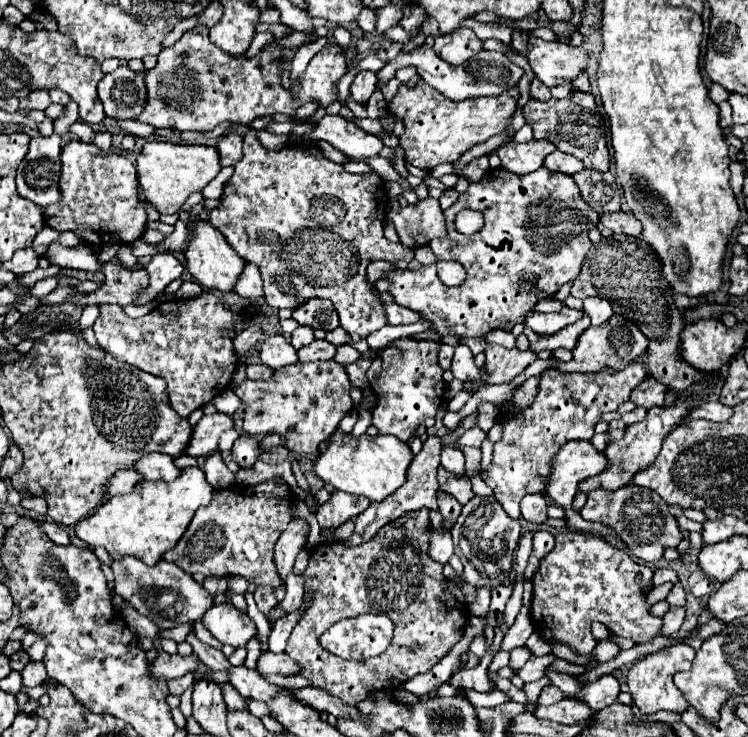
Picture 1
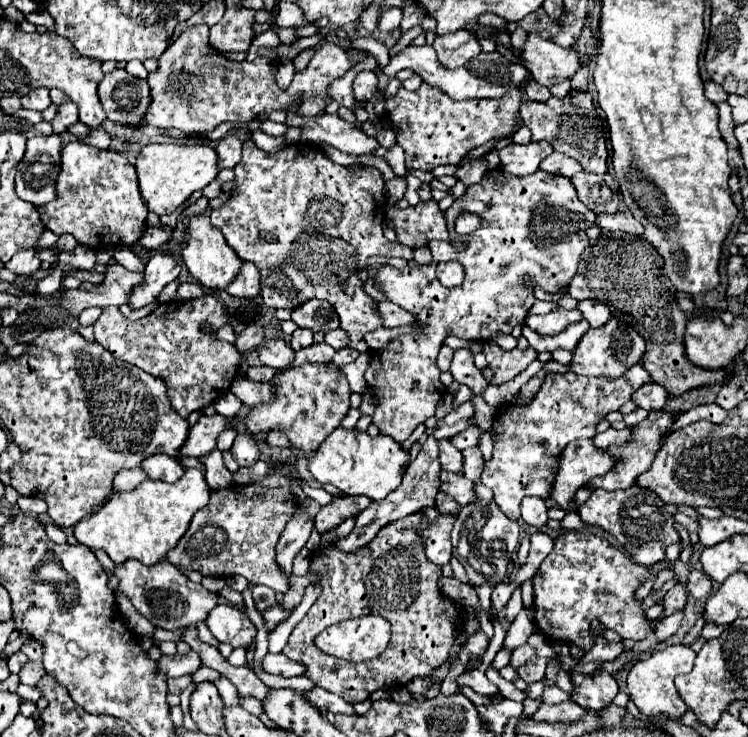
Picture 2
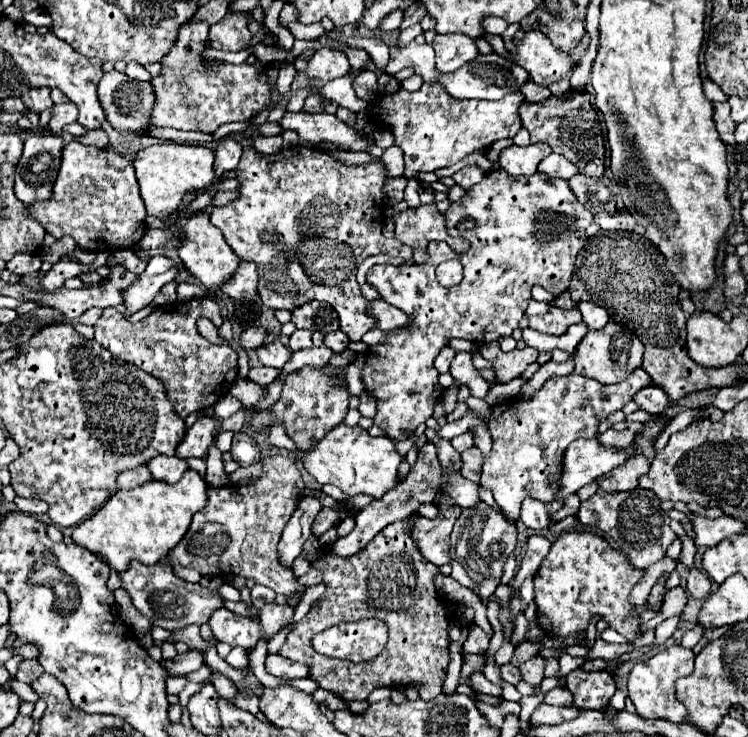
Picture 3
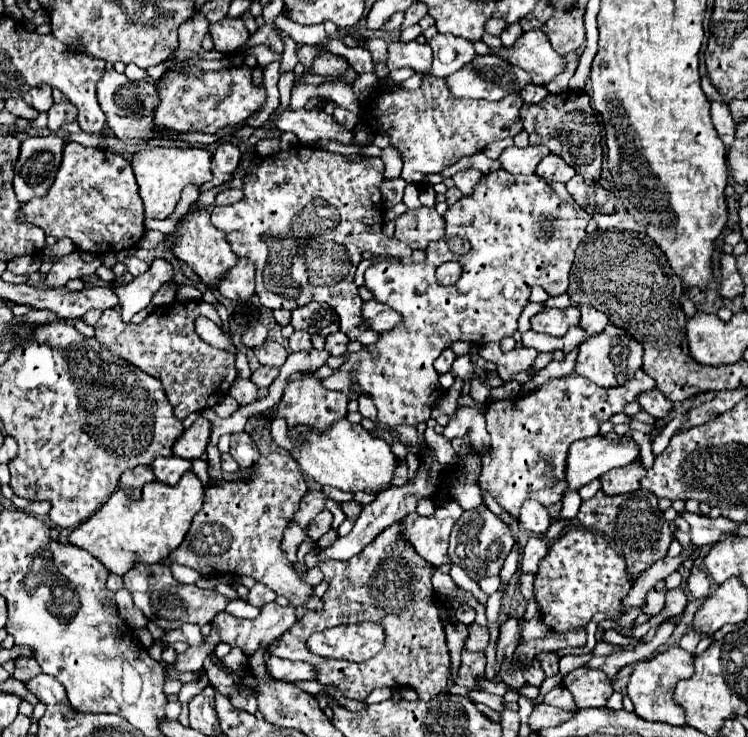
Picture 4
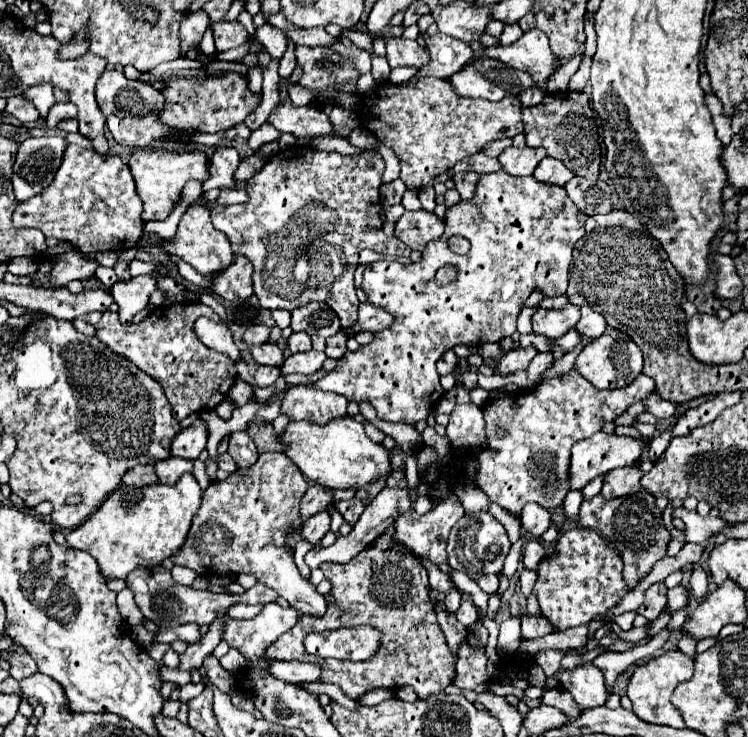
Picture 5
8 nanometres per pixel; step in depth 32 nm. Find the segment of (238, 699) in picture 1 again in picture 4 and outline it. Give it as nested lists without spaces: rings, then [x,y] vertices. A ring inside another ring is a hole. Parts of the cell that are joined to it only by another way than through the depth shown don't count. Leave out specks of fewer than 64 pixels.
[[[210,660],[204,662],[204,668],[206,668],[206,672],[208,672],[210,684],[212,684],[220,694],[224,694],[224,696],[230,698],[230,696],[234,694],[234,690],[236,690],[236,682],[232,680],[232,676],[228,676],[228,674],[222,672],[220,668],[216,668]]]

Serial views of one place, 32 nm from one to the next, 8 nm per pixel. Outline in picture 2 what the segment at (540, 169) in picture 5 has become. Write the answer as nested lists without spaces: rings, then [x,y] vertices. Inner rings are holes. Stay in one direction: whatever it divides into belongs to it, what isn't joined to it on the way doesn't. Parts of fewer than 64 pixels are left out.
[[[552,152],[550,156],[546,156],[542,160],[540,168],[546,170],[546,172],[550,172],[550,174],[562,174],[562,176],[568,176],[568,178],[572,178],[576,172],[582,170],[580,162],[572,160],[570,156],[564,156],[560,152]]]

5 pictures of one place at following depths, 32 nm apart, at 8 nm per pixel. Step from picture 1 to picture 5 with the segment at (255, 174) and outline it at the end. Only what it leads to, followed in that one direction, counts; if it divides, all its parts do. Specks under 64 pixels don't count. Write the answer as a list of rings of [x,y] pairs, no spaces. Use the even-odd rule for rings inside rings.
[[[292,146],[290,150],[268,158],[268,162],[246,180],[248,202],[212,208],[212,224],[228,236],[232,252],[246,256],[254,264],[254,294],[262,308],[294,310],[316,300],[326,302],[338,314],[342,332],[358,322],[360,300],[354,288],[354,270],[358,266],[360,250],[368,248],[384,256],[410,256],[412,252],[404,242],[388,238],[382,232],[382,200],[378,190],[382,172],[384,160],[380,154],[362,152],[342,156],[310,146]]]

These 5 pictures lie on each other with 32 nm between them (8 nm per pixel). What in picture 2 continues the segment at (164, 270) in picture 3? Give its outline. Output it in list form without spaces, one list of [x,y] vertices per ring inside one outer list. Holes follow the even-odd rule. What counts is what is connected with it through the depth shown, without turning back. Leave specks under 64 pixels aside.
[[[160,252],[154,254],[146,264],[144,284],[140,284],[140,288],[134,288],[134,292],[130,296],[130,306],[142,308],[142,306],[154,302],[156,296],[160,294],[160,290],[178,278],[180,270],[182,268],[174,256],[160,254]]]

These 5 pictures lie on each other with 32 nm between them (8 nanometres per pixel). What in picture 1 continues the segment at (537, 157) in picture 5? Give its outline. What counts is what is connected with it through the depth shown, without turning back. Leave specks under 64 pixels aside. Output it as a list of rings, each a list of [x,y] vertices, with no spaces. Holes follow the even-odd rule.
[[[510,140],[508,144],[498,148],[498,156],[502,166],[514,174],[530,174],[544,164],[544,158],[556,150],[556,144],[550,140],[530,140],[526,144],[518,144]]]

